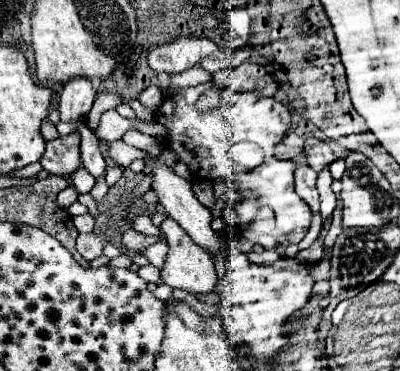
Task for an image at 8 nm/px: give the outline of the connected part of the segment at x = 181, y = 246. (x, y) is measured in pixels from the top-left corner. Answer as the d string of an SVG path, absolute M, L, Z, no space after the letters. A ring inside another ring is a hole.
M164 219L160 229L164 231L168 245L170 245L170 251L168 251L164 269L162 269L162 281L170 287L178 287L178 289L184 289L188 293L210 293L210 291L214 291L218 277L214 271L212 255L206 249L202 249L198 243L194 243L190 239L190 235L174 219Z

